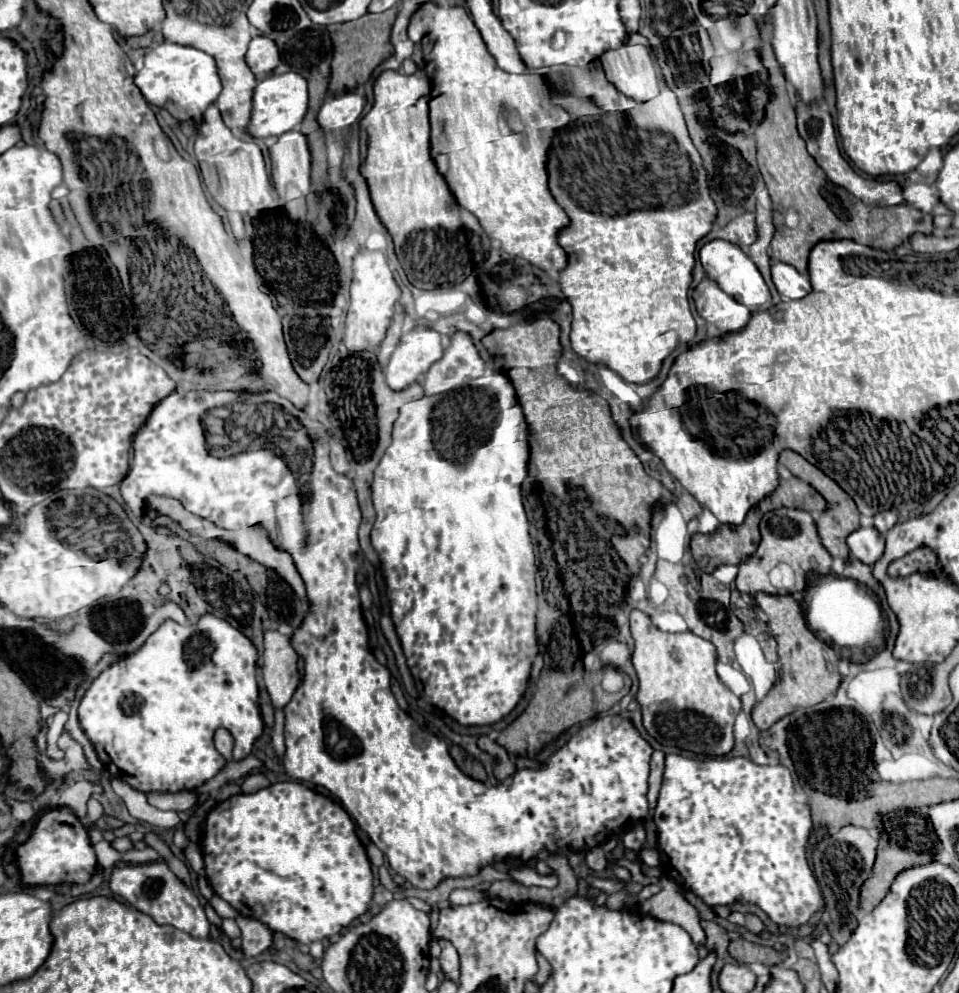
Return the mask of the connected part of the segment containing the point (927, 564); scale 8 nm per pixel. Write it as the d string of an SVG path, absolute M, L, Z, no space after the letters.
M920 547L912 553L908 553L906 557L890 563L888 567L888 573L892 577L904 577L904 575L910 575L910 573L916 573L916 571L936 571L938 569L938 561L936 561L936 555L926 549L926 547Z

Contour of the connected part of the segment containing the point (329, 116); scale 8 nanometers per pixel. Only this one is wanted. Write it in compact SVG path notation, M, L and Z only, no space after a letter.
M346 91L342 95L334 95L324 101L318 113L318 123L322 125L322 129L332 129L334 133L344 131L362 117L364 107L366 107L364 93Z

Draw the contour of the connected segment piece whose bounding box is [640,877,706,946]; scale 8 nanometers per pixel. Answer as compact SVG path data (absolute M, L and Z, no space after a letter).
M662 877L662 891L652 895L650 899L642 901L640 907L646 915L654 915L660 921L670 921L676 923L680 927L684 927L697 946L705 943L706 933L700 927L700 917L696 913L696 909L680 895L680 889L674 881L670 881L668 877Z

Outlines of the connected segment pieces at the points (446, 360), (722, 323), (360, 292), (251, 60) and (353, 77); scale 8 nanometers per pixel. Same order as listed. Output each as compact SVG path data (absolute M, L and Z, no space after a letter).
M456 331L450 337L450 347L444 351L442 359L438 359L424 375L422 387L426 395L436 395L452 391L480 375L484 375L484 361L478 349L468 333Z
M704 279L694 293L698 315L716 325L722 333L738 333L752 319L752 311L726 295L712 279Z
M360 251L354 257L354 279L350 287L350 309L346 317L346 331L344 331L344 343L352 351L376 351L382 343L386 329L392 319L394 305L400 297L400 287L396 285L392 271L388 267L386 255L380 251Z
M262 33L254 35L246 53L246 61L254 71L254 75L258 79L264 79L268 73L272 73L274 67L280 65L280 53L276 43Z
M398 7L384 11L382 15L366 13L358 21L348 21L342 25L330 25L330 35L334 43L334 59L332 59L332 93L340 93L344 87L354 89L370 81L374 69L394 55L394 47L390 45L390 29L394 25L394 17L398 15Z

